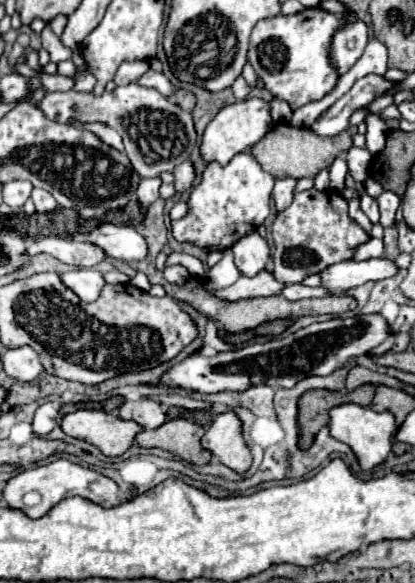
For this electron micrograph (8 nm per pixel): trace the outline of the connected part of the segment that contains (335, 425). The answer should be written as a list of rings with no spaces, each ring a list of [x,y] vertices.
[[[354,403],[338,405],[330,411],[328,427],[330,427],[330,435],[334,439],[352,447],[362,469],[372,469],[372,467],[384,463],[384,459],[392,451],[392,435],[396,433],[396,421],[394,421],[394,415],[390,415],[388,411],[376,413],[370,407],[362,407],[362,405],[354,405]]]

